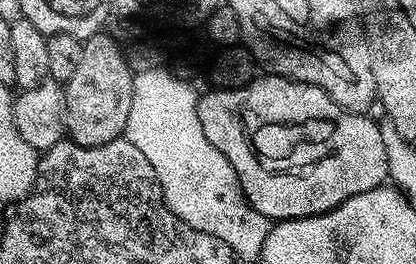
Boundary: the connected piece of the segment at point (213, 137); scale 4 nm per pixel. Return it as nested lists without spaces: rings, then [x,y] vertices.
[[[268,73],[265,79],[257,77],[243,87],[217,86],[212,90],[216,91],[208,91],[205,95],[203,92],[196,101],[202,133],[206,133],[206,141],[210,141],[210,145],[234,165],[234,173],[248,204],[269,221],[321,215],[358,193],[385,186],[389,176],[381,124],[367,119],[367,114],[348,111],[322,89]]]

